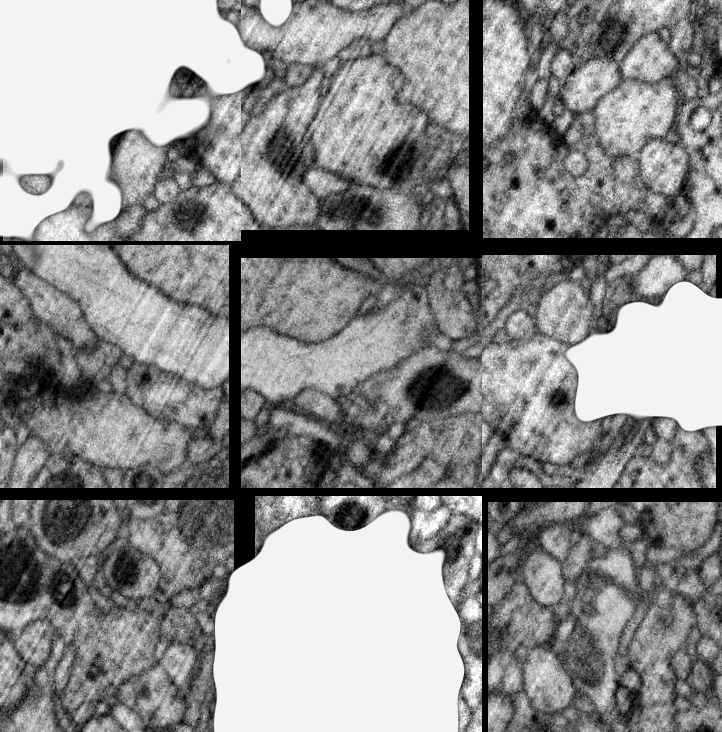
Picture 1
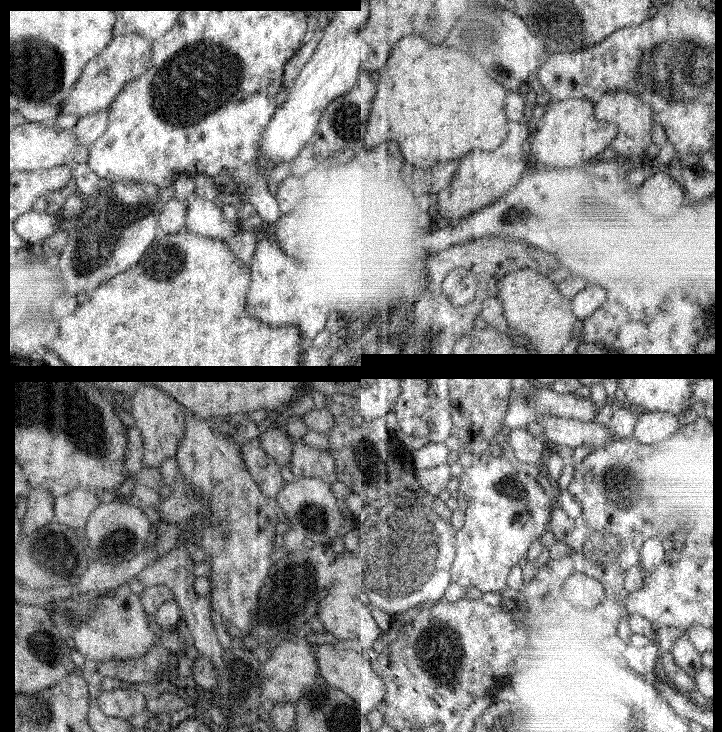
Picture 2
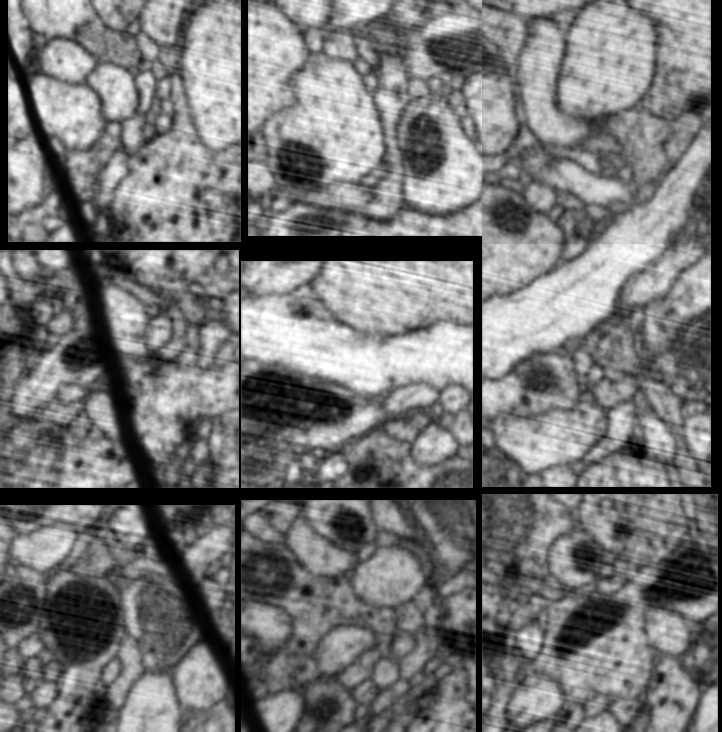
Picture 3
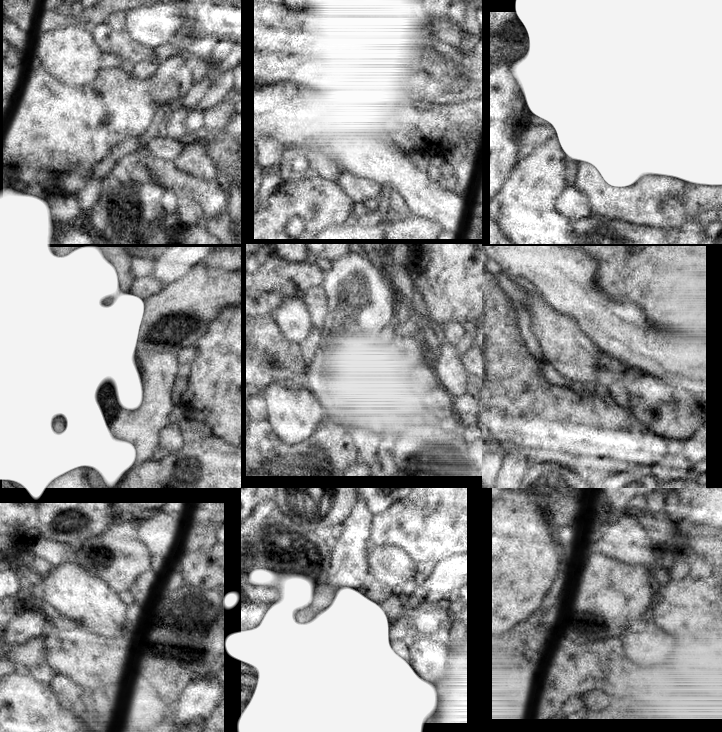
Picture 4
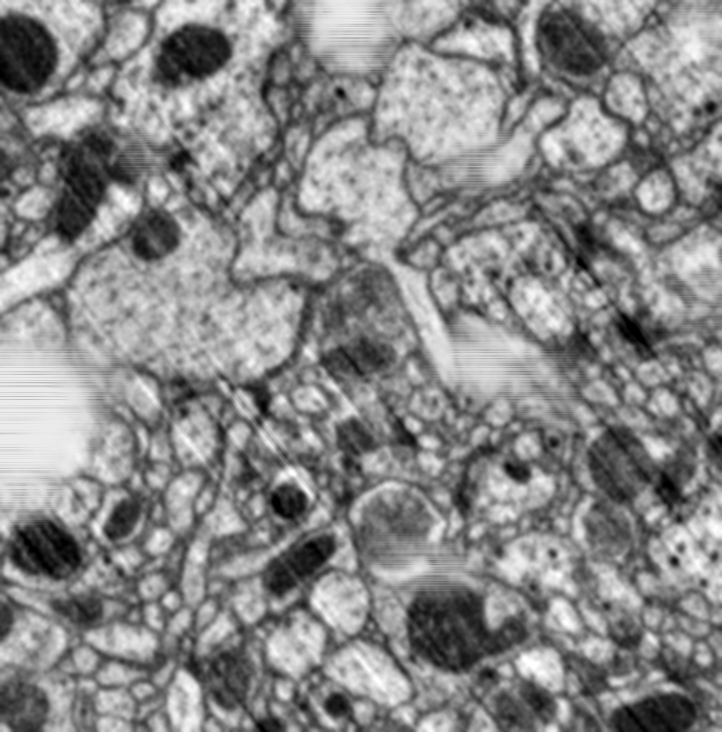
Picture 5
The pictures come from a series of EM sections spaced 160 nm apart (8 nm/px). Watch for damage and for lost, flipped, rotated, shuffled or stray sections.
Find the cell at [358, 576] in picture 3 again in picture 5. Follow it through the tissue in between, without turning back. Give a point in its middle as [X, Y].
[340, 602]

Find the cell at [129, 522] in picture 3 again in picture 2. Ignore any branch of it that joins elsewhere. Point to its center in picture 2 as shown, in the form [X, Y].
[508, 510]

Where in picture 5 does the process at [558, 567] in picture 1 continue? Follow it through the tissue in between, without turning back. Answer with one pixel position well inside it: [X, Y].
[560, 615]

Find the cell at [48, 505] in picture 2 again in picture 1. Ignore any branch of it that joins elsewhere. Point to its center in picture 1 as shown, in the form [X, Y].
[30, 457]

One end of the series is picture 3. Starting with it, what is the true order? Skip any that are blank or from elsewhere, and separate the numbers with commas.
3, 1, 4, 5, 2

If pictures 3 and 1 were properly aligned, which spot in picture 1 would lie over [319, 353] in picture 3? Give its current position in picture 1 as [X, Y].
[382, 346]

